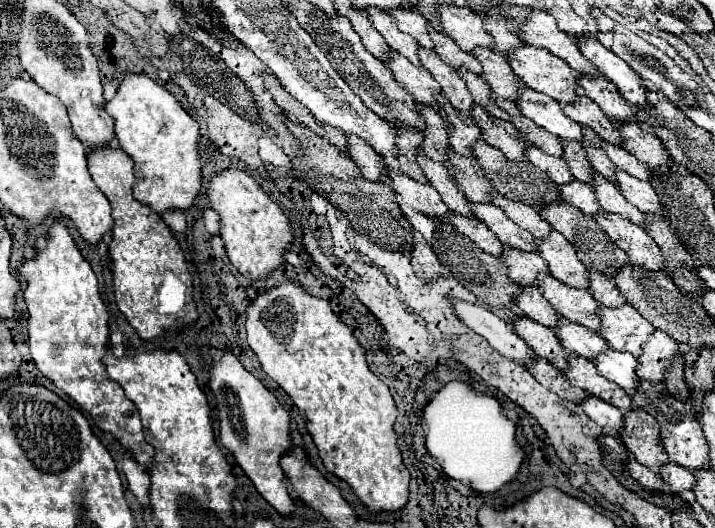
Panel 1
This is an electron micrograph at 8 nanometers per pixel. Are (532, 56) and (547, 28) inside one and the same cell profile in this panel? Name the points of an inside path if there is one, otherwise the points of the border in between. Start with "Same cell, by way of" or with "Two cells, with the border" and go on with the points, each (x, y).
Two cells, with the border (525, 44), (547, 49), (552, 55), (566, 61), (579, 75)

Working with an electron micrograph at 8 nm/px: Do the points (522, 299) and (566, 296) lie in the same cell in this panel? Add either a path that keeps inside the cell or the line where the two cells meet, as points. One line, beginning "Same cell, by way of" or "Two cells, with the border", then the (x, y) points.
Two cells, with the border (538, 286), (546, 301), (550, 302), (553, 310), (558, 312), (561, 318)

